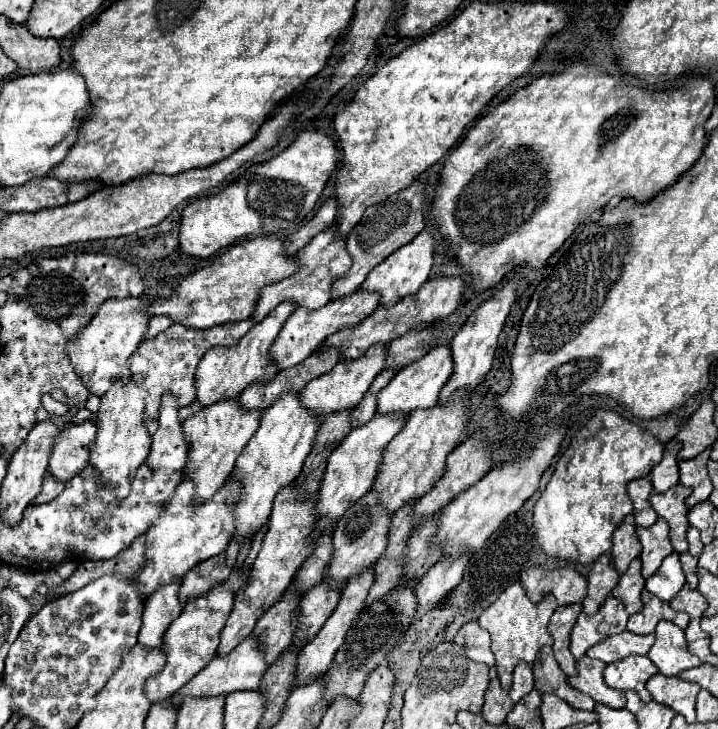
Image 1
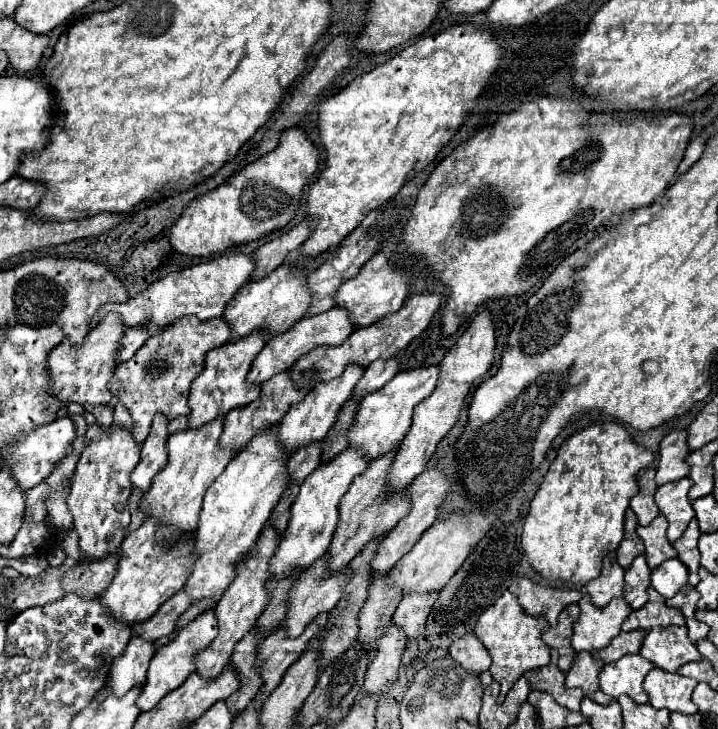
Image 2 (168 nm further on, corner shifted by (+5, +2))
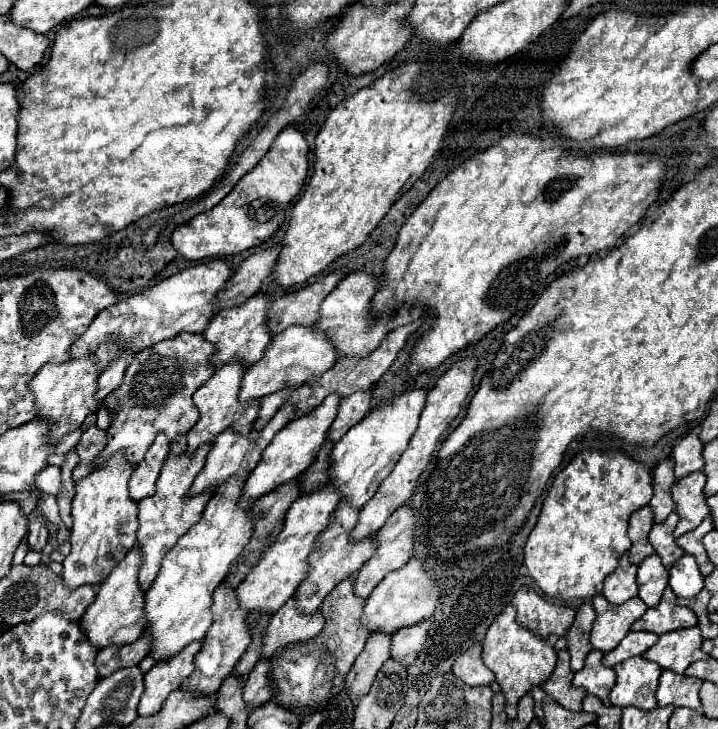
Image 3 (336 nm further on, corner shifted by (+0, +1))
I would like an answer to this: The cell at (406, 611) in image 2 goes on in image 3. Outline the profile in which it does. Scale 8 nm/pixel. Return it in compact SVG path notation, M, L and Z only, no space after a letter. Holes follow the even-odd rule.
M430 619L420 625L404 627L398 633L394 633L392 635L392 649L390 649L392 659L402 663L404 667L410 667L424 647L424 641L428 637L428 627L430 627Z

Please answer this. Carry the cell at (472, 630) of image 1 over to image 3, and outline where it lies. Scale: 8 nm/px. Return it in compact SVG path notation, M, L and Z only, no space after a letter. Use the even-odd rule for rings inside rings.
M474 645L466 653L462 653L456 659L452 673L470 687L490 685L494 681L494 673L482 663L482 647L480 645Z

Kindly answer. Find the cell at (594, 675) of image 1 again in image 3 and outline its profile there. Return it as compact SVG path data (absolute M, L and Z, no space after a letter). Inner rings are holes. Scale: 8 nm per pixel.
M592 651L586 657L584 669L574 673L574 681L572 683L574 683L574 687L584 687L588 693L600 697L602 703L606 707L610 707L612 703L610 703L608 695L610 695L610 689L616 683L616 673L602 665L602 657L604 657L602 651Z

